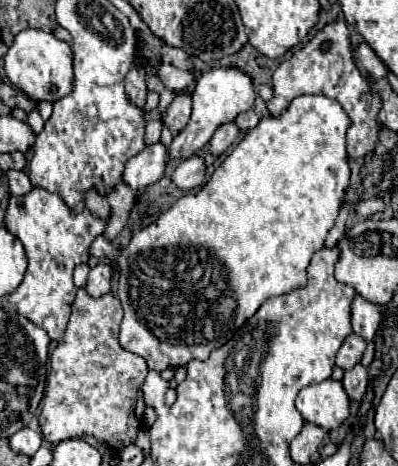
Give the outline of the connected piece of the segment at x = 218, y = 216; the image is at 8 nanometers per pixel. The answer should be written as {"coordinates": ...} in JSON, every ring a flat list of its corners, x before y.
{"coordinates":[[302,94,296,96,288,108,280,116,264,116,260,118,258,126,254,126,242,142,232,150,232,154,214,170,212,178,196,192,190,192,182,196,168,212,164,212,154,224,146,226,144,230,136,232,132,236,132,242,124,250,116,250,104,236,98,236,90,246,90,256,108,256,118,260,120,266,120,288,118,298,124,308,124,318,120,324,120,346,142,356,150,370,166,370,176,366,186,366,192,358,208,360,210,352,214,348,220,348,226,340,230,340,232,332,242,326,270,296,288,294,300,286,306,284,306,266,312,260,312,254,318,252,324,246,324,238,334,226,334,220,338,218,348,180,350,180,350,166,348,166,348,154,346,154,346,130,350,128,350,116,344,112,344,108,328,96,322,94]]}

